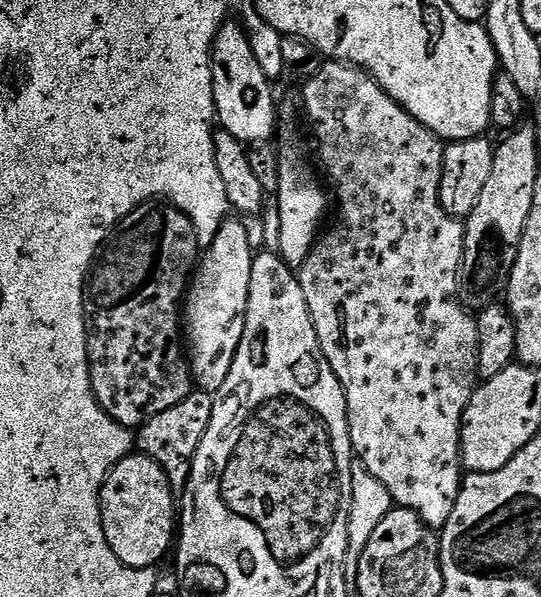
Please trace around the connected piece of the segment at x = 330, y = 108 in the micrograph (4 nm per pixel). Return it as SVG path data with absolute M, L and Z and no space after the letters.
M331 60L325 61L324 65L320 67L320 71L314 77L307 79L303 83L304 86L304 110L308 113L308 122L312 125L312 134L316 137L316 146L320 149L320 162L324 165L326 173L332 177L332 182L336 185L336 194L334 190L334 202L340 205L340 223L333 228L332 231L321 233L317 237L315 246L312 251L306 256L306 260L298 267L298 277L300 280L300 287L302 288L302 296L306 296L306 308L312 317L314 324L314 332L318 336L318 344L322 348L322 352L326 356L326 360L330 364L330 368L334 372L334 376L338 376L338 380L344 389L346 396L346 408L348 409L348 431L350 432L350 440L352 441L353 455L358 459L364 467L370 472L370 476L376 477L382 484L382 488L386 488L386 492L390 492L393 503L397 507L413 510L426 525L434 531L443 530L444 526L450 520L450 512L454 512L454 504L458 504L458 496L460 495L460 488L462 485L462 463L460 461L460 425L462 424L462 416L466 404L470 404L470 396L476 390L478 385L478 375L480 369L478 368L478 328L476 327L476 319L473 311L469 309L463 301L458 300L458 295L462 290L462 283L460 281L460 265L464 259L464 222L459 218L451 218L447 212L442 208L440 203L440 181L442 180L442 164L444 163L444 147L445 143L436 135L430 133L428 129L422 124L418 124L418 120L414 120L414 116L410 116L410 112L406 112L402 107L396 103L387 92L384 91L380 85L377 84L370 74L364 71L361 66L354 66L351 62L333 62Z

